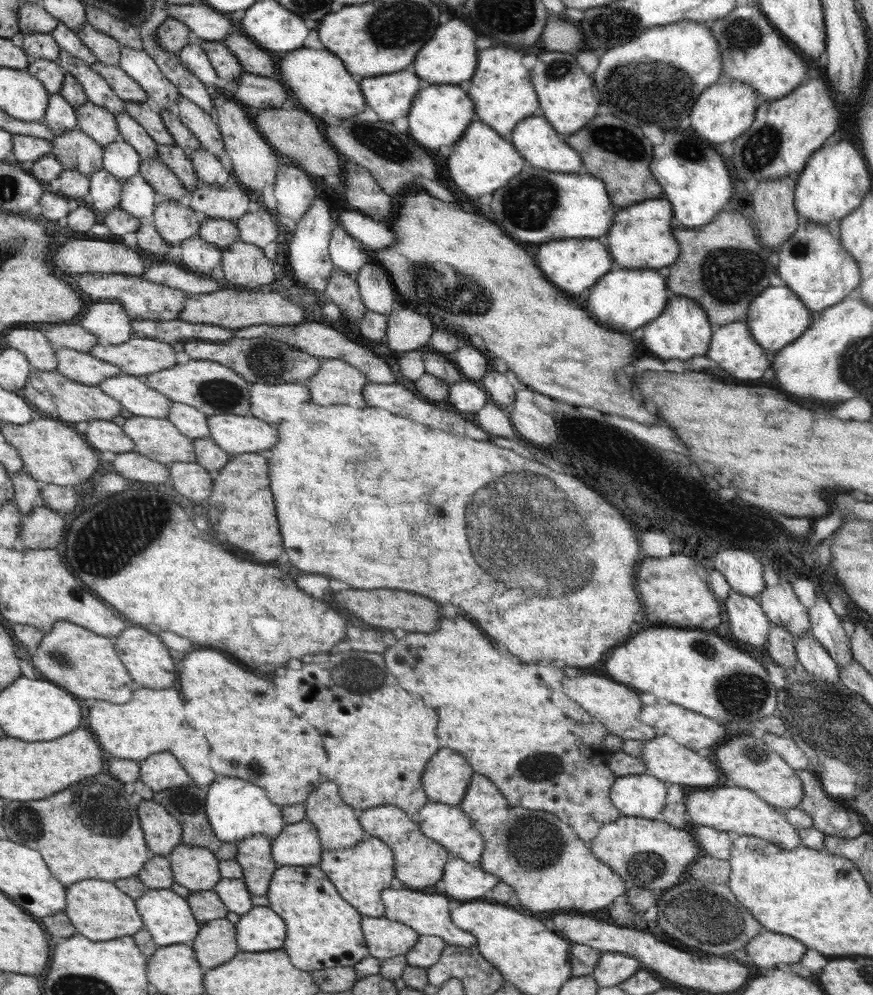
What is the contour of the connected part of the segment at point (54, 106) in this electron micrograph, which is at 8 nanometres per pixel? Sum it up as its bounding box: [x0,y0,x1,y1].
[43,93,78,136]

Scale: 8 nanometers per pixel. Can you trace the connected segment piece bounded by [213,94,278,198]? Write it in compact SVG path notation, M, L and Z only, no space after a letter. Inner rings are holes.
M215 94L213 100L214 108L217 110L218 123L223 143L227 155L231 158L231 170L236 176L238 183L243 187L246 186L248 192L255 192L258 198L262 194L262 188L266 184L274 184L276 182L276 174L278 174L278 160L274 154L272 145L264 140L264 137L259 133L259 129L254 128L253 120L248 118L248 114L238 106L238 102L228 100L222 94Z

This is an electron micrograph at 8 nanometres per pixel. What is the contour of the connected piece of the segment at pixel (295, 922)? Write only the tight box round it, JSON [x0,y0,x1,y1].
[267,866,368,972]

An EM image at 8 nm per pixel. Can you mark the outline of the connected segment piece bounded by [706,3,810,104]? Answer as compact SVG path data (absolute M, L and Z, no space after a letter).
M742 3L723 19L708 22L706 26L719 41L725 79L751 86L756 91L758 104L774 102L791 94L804 80L810 62L804 62L806 58L796 54L797 50L780 36L767 15L757 7Z

